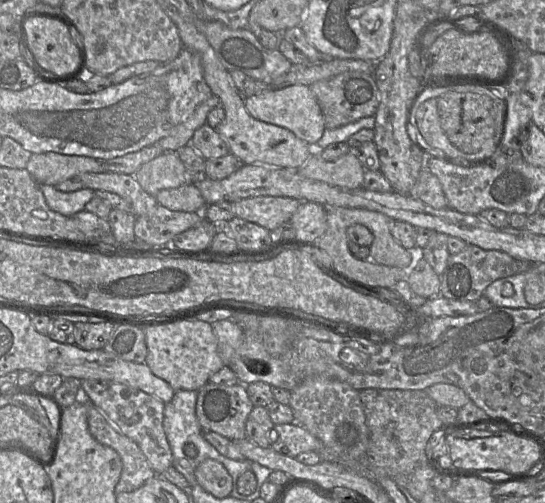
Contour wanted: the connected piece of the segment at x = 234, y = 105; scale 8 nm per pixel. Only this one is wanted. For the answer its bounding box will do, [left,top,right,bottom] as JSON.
[176,23,314,169]

